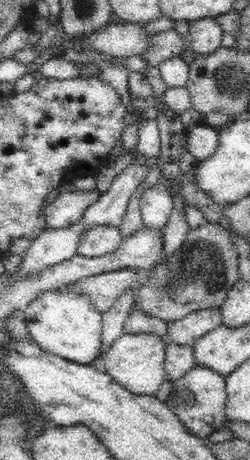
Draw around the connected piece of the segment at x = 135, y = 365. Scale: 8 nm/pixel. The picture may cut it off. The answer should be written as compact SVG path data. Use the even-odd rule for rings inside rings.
M150 332L146 333L123 333L110 348L105 352L105 370L125 390L133 394L143 396L155 396L161 388L161 384L167 380L165 370L166 344L161 336Z

